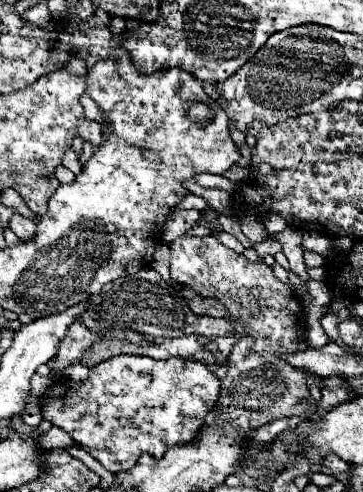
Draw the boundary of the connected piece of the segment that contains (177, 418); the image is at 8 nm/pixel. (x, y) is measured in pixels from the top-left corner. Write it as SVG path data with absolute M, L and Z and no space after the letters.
M118 355L114 359L102 361L92 367L88 379L78 385L78 389L67 389L60 397L42 397L40 411L42 417L52 425L62 427L76 443L82 445L100 465L110 473L120 473L140 459L142 453L162 457L166 449L188 443L198 437L204 425L206 413L214 407L220 393L220 379L208 371L208 367L194 359L170 357L166 361L156 361L150 357Z

